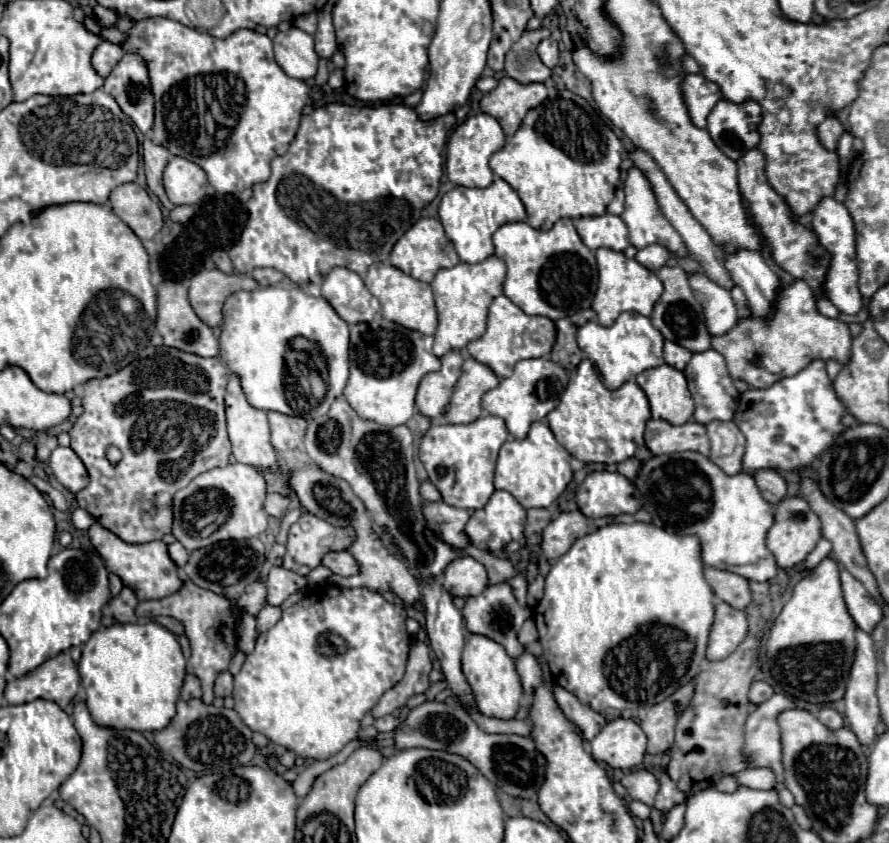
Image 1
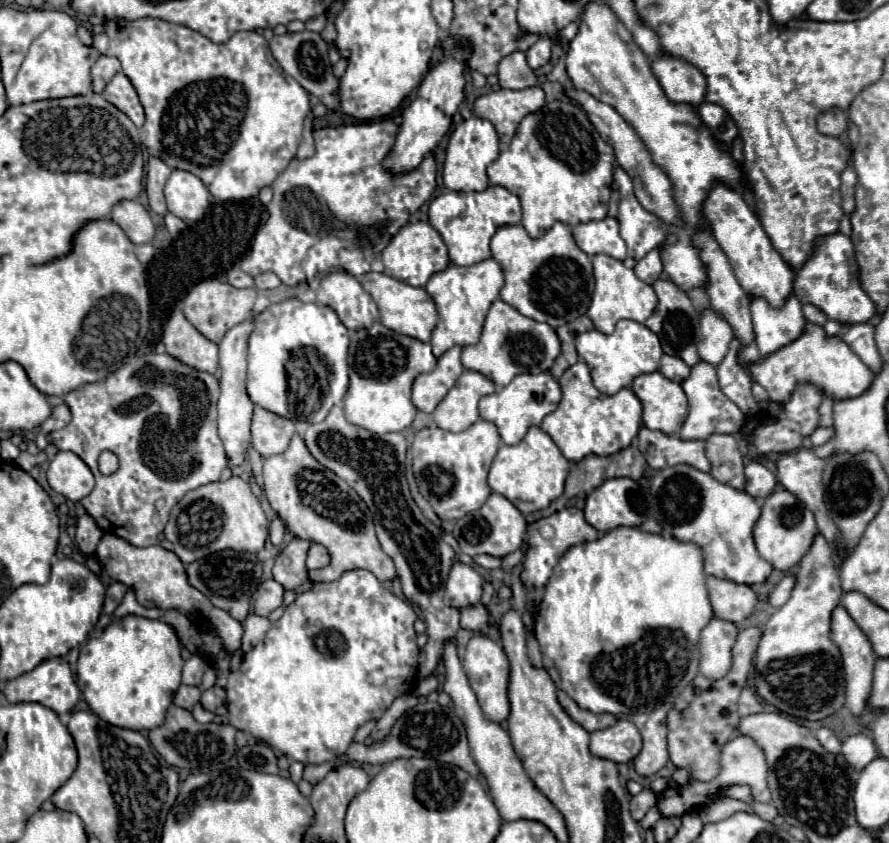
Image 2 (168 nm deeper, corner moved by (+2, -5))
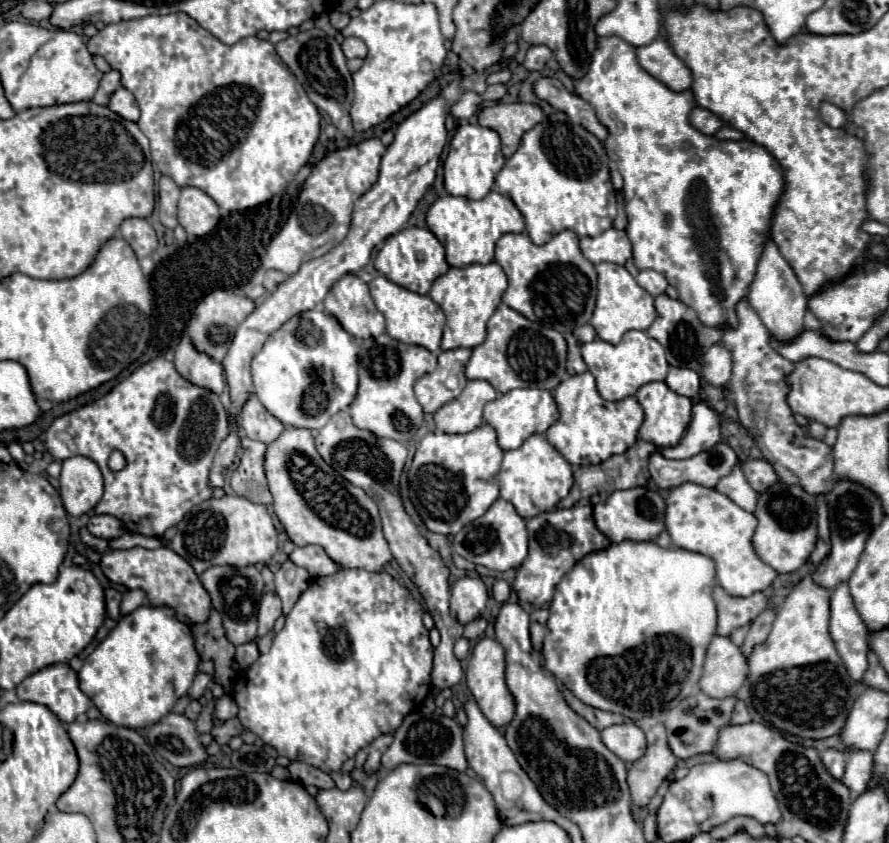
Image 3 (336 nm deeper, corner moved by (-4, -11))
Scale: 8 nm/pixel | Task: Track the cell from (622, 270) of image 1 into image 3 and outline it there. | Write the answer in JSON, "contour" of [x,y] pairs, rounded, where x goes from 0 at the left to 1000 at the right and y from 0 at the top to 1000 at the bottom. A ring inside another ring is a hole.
{"contour":[[[673,312],[670,324],[673,324],[673,352],[664,386],[670,390],[673,402],[693,409],[700,402],[700,397],[709,390],[727,393],[738,376],[736,352],[727,348],[700,314]]]}

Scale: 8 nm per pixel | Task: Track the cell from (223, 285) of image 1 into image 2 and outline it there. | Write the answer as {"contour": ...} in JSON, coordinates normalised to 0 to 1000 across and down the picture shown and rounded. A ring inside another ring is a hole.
{"contour":[[[232,331],[223,336],[205,357],[205,367],[209,378],[236,405],[247,407],[252,395],[261,388],[265,388],[270,381],[277,381],[283,374],[283,362],[288,357],[288,343],[265,343],[256,336],[250,336],[245,331]]]}

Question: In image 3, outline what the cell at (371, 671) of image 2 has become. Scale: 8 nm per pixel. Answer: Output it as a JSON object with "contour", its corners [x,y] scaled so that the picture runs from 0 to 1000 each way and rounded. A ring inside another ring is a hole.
{"contour":[[[382,675],[376,682],[367,682],[362,687],[353,687],[349,692],[349,696],[337,706],[335,715],[326,725],[326,730],[322,732],[319,746],[315,751],[310,751],[304,772],[292,777],[292,782],[274,796],[274,805],[277,805],[274,810],[277,813],[265,813],[263,832],[268,834],[268,853],[270,853],[272,862],[283,867],[283,870],[288,870],[299,884],[306,884],[313,891],[313,896],[319,896],[326,903],[331,903],[331,900],[342,903],[346,907],[364,912],[364,917],[380,915],[389,900],[396,900],[405,888],[416,884],[423,874],[434,872],[434,870],[443,870],[452,860],[454,851],[459,846],[468,843],[477,834],[477,829],[481,827],[484,815],[486,815],[484,796],[486,796],[488,767],[486,767],[486,763],[481,758],[481,746],[475,739],[475,727],[477,727],[477,722],[463,708],[463,703],[457,696],[452,696],[434,677],[416,680],[412,675]]]}

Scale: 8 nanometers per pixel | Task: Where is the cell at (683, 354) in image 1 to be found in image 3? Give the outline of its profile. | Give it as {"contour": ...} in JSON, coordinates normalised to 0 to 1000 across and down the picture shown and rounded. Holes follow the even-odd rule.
{"contour":[[[754,435],[751,438],[751,447],[749,447],[749,457],[763,466],[769,469],[774,473],[785,469],[787,461],[787,447],[783,440],[774,438],[774,435]]]}

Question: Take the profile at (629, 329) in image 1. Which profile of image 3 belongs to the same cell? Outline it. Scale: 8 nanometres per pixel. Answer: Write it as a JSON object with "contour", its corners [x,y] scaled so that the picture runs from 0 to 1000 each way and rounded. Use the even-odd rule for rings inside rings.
{"contour":[[[706,393],[695,409],[686,409],[675,402],[657,407],[655,423],[661,433],[661,440],[670,450],[673,466],[682,476],[697,476],[702,471],[711,471],[722,457],[731,452],[747,452],[751,440],[751,428],[745,409],[738,402],[729,400],[724,393]]]}

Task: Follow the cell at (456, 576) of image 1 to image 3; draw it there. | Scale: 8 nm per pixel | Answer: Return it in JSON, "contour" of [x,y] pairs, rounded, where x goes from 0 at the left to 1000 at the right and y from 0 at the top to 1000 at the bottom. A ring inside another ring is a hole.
{"contour":[[[520,684],[508,694],[508,708],[506,708],[506,727],[524,741],[547,725],[549,715],[549,701],[547,694],[538,684]]]}

